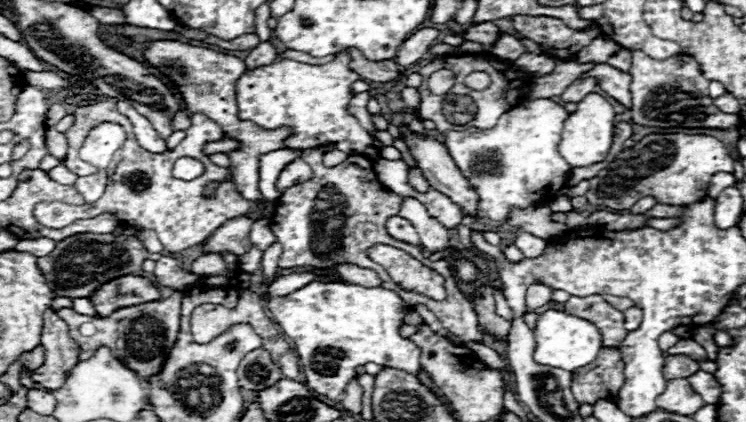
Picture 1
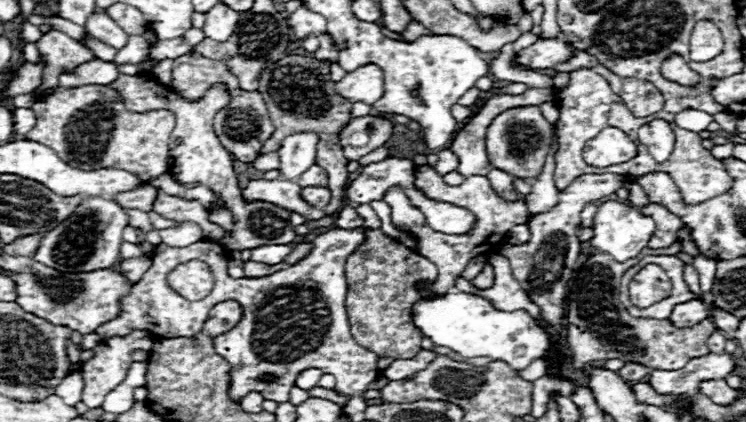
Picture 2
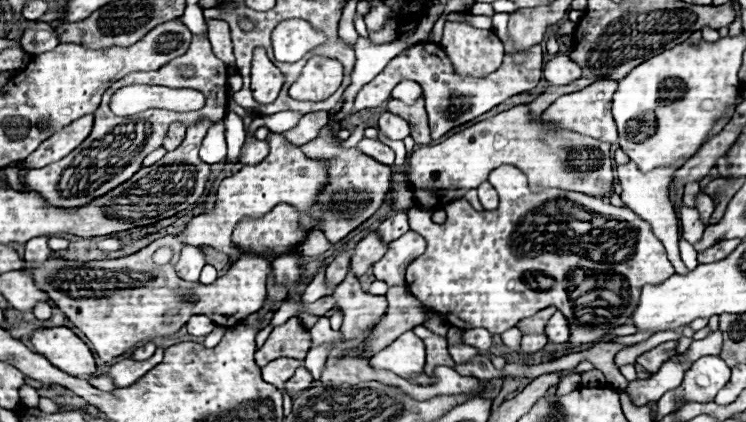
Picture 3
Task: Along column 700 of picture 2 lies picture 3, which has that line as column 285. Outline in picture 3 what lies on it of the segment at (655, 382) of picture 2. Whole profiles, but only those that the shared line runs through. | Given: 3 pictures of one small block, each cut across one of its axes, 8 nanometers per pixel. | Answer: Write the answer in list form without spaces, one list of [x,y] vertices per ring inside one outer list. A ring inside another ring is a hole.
[[[278,358],[272,364],[262,368],[262,376],[266,382],[274,384],[278,390],[284,390],[284,382],[288,378],[292,378],[292,374],[296,372],[296,368],[302,366],[302,360],[296,358]]]

